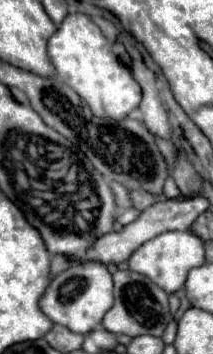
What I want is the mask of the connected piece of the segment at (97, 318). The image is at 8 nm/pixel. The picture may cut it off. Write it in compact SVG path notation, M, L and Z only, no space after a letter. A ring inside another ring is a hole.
M97 261L73 265L67 271L61 271L51 281L45 295L39 301L41 311L53 323L59 323L79 335L87 335L87 331L93 331L97 325L101 325L101 319L111 309L111 303L113 303L113 279L111 273L105 269L105 265Z

